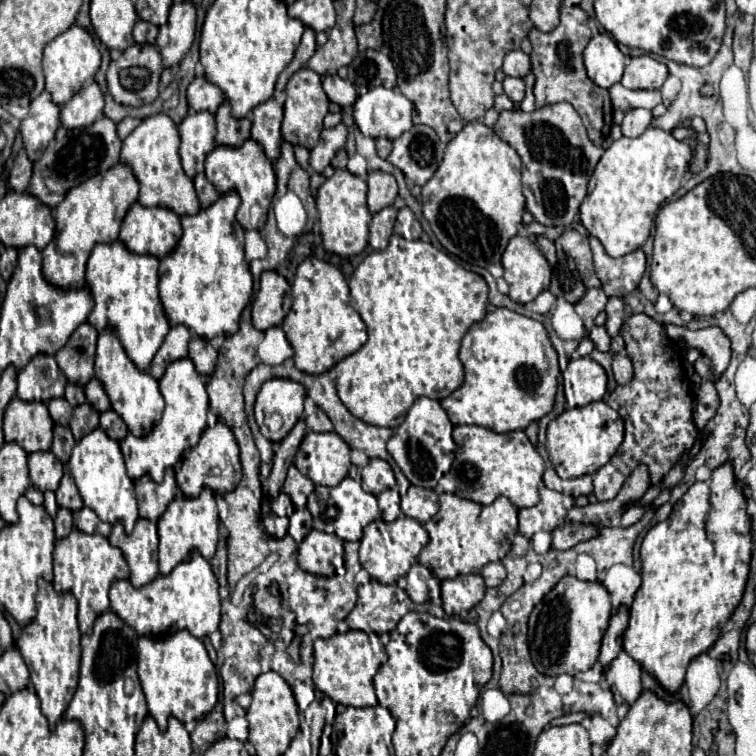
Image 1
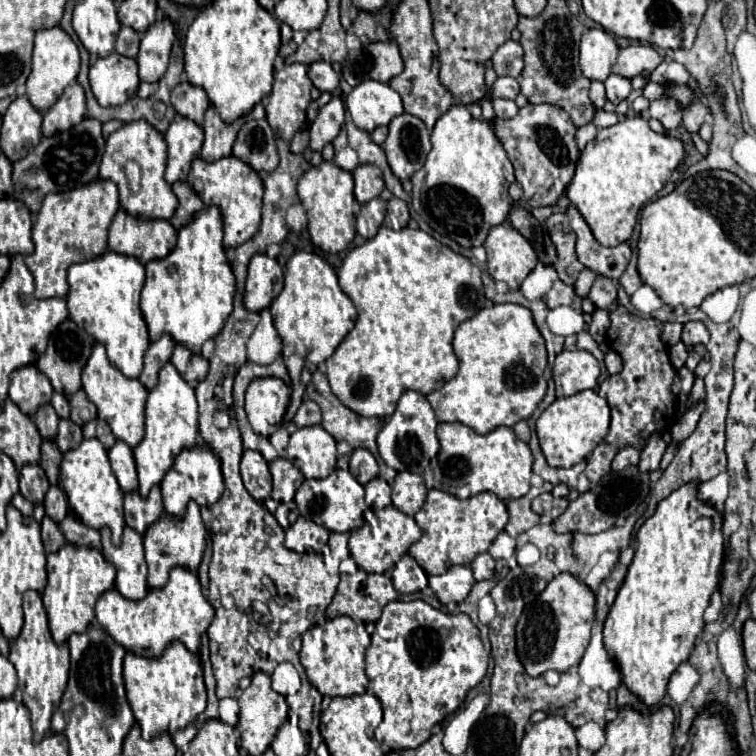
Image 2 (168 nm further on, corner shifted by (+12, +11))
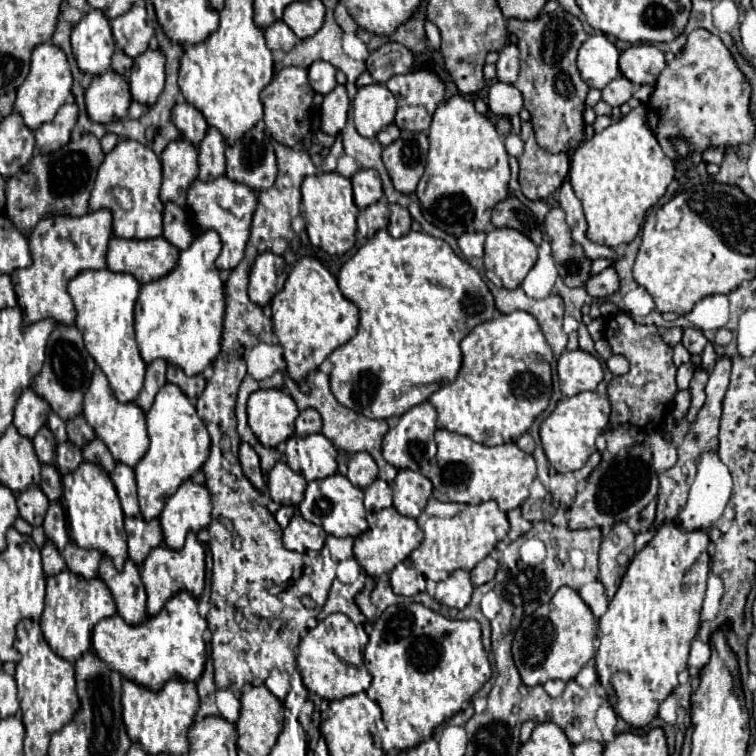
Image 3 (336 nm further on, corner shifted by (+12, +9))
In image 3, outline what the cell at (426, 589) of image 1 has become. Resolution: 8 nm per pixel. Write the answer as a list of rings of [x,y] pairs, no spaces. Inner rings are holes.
[[[410,559],[398,563],[390,573],[390,585],[396,595],[416,595],[426,591],[426,579],[412,567]]]

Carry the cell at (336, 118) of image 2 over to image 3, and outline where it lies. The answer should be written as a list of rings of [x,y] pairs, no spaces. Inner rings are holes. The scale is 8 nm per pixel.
[[[338,85],[334,91],[330,91],[324,97],[320,129],[326,135],[332,135],[332,137],[338,135],[344,129],[344,125],[346,125],[348,107],[350,107],[350,101],[348,101],[348,95],[346,95],[346,87]]]

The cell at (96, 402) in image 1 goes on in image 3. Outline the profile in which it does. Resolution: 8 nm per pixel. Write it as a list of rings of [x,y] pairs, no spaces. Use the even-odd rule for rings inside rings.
[[[82,413],[76,415],[76,417],[72,417],[72,419],[68,419],[68,421],[66,421],[66,429],[68,429],[68,439],[70,439],[72,443],[76,443],[80,449],[82,449],[90,439],[96,437],[94,431],[92,431],[92,427],[86,423],[86,419],[84,419]]]

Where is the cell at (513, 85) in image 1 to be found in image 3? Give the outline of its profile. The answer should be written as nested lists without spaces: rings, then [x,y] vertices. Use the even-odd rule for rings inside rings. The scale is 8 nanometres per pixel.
[[[496,81],[488,89],[488,107],[494,115],[502,115],[502,117],[510,117],[514,113],[520,113],[522,93],[510,83]]]

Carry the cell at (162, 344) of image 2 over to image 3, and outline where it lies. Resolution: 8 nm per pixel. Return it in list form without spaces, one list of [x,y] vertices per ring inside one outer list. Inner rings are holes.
[[[156,359],[146,367],[146,381],[144,381],[144,387],[142,387],[136,403],[144,411],[148,411],[148,407],[152,407],[152,399],[156,397],[158,389],[164,383],[166,383],[166,363],[162,359]]]

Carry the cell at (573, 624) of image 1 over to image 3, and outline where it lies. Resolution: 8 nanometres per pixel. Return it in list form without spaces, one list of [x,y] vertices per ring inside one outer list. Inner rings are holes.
[[[564,585],[548,601],[548,605],[540,605],[532,617],[522,619],[512,643],[512,655],[520,677],[528,687],[542,685],[550,679],[570,681],[594,657],[594,639],[596,629],[592,611],[588,611],[588,605],[580,599],[578,591]]]

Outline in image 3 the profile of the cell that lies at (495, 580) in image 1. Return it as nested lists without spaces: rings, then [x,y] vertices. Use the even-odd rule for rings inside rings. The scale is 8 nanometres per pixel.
[[[486,557],[486,559],[482,559],[472,571],[470,571],[470,575],[472,575],[472,583],[478,587],[478,585],[484,585],[484,583],[488,583],[490,579],[494,579],[494,575],[496,575],[496,569],[498,569],[498,563],[496,563],[496,559],[494,557]]]

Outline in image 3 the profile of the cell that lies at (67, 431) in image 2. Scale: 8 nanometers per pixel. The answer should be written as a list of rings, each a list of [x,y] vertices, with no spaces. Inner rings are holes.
[[[62,441],[56,449],[56,467],[58,471],[64,475],[64,473],[70,473],[74,471],[78,465],[82,463],[82,451],[78,447],[72,447],[72,443],[68,441]]]

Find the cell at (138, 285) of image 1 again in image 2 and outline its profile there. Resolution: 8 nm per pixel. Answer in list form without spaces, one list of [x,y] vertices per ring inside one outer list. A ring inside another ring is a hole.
[[[106,251],[104,255],[76,263],[68,269],[70,293],[66,297],[70,319],[80,325],[92,339],[106,347],[108,361],[124,377],[138,379],[142,357],[150,345],[148,329],[140,313],[140,291],[144,287],[144,265],[136,257]]]

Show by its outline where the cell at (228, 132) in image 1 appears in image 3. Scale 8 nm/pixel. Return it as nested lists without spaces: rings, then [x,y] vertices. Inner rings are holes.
[[[216,127],[208,129],[198,151],[200,151],[200,157],[198,157],[200,175],[198,175],[198,179],[208,181],[208,179],[216,179],[216,177],[226,173],[226,157],[224,157],[226,141],[220,135],[220,131],[216,131]]]

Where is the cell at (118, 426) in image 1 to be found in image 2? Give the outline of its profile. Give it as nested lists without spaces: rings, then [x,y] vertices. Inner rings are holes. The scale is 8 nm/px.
[[[94,419],[88,425],[84,425],[84,439],[98,439],[106,451],[110,451],[112,445],[116,443],[116,439],[112,437],[112,431],[108,429],[108,423],[100,419]]]

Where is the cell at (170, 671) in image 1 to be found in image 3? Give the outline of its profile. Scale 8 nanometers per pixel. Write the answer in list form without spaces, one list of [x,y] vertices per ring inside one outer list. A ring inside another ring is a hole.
[[[124,679],[122,685],[122,717],[132,741],[142,743],[144,751],[150,755],[168,753],[168,755],[186,755],[188,753],[188,731],[194,723],[194,715],[200,707],[200,697],[194,681],[170,679],[162,689],[154,691],[144,685],[138,685],[130,679]]]

